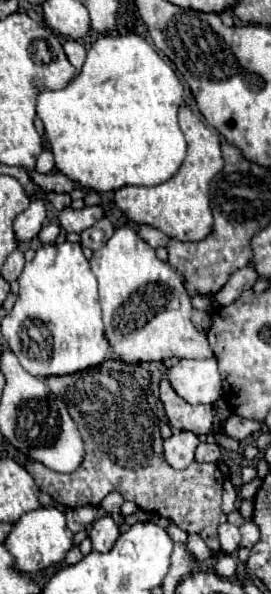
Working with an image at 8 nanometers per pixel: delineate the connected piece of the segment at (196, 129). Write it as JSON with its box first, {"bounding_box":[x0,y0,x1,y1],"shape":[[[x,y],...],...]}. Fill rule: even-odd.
{"bounding_box":[114,105,224,241],"shape":[[[182,105],[178,111],[180,129],[186,137],[186,157],[172,179],[156,187],[120,187],[114,195],[116,207],[134,223],[150,225],[178,241],[200,241],[212,231],[212,213],[208,207],[208,185],[210,179],[222,169],[224,161],[220,155],[220,139],[215,129],[209,129],[200,113]]]}

